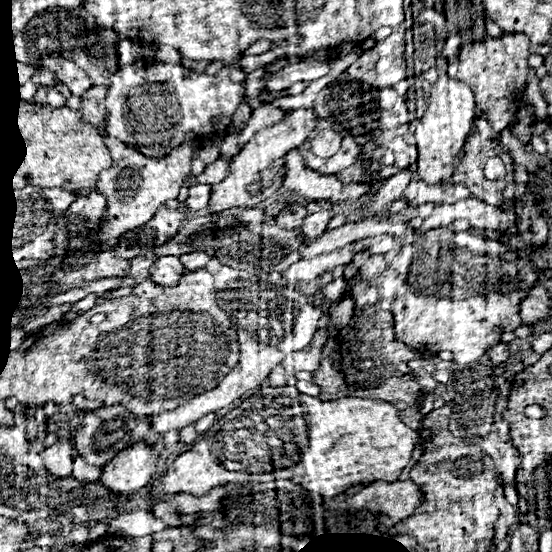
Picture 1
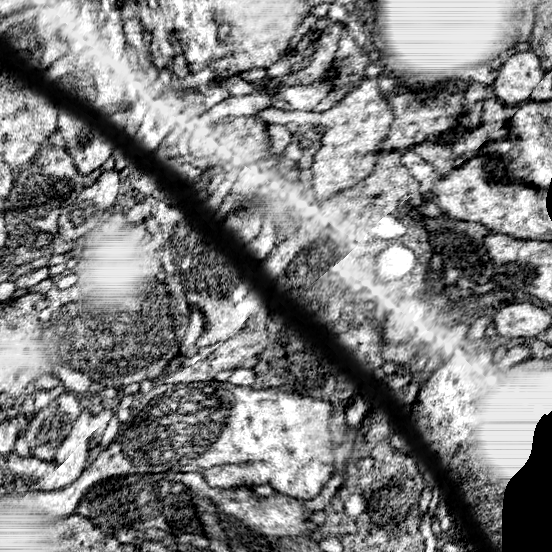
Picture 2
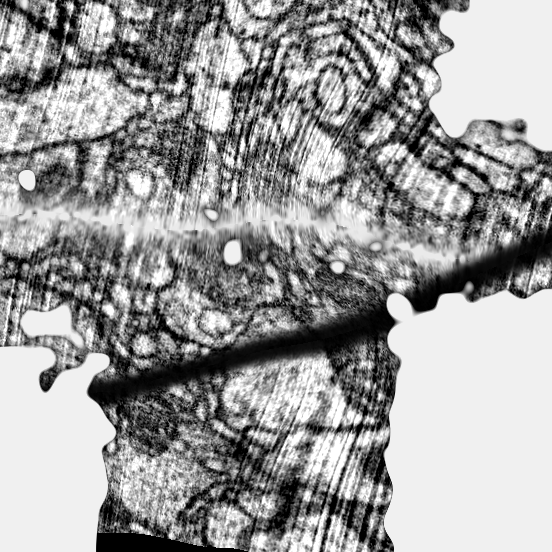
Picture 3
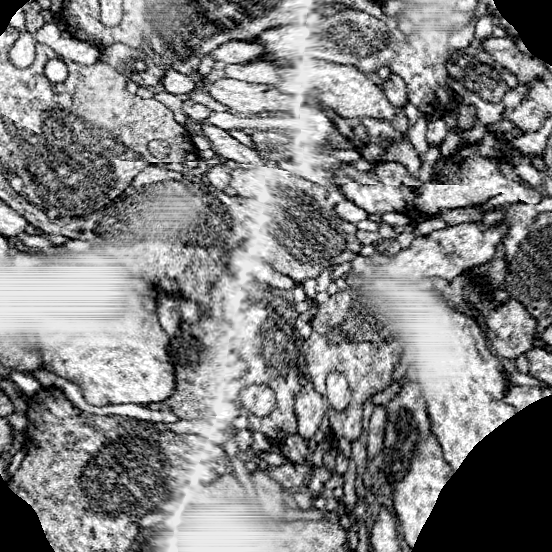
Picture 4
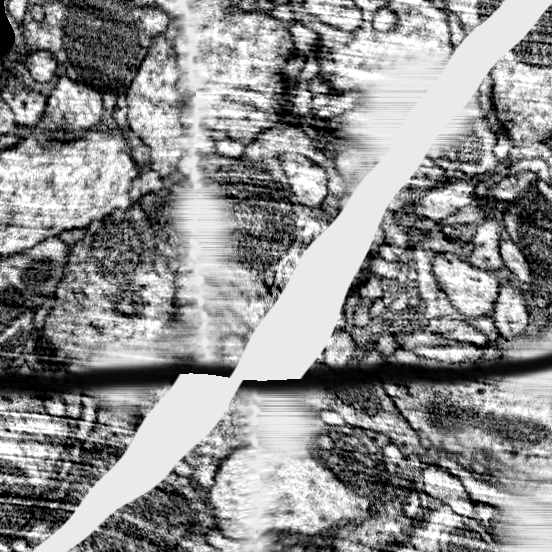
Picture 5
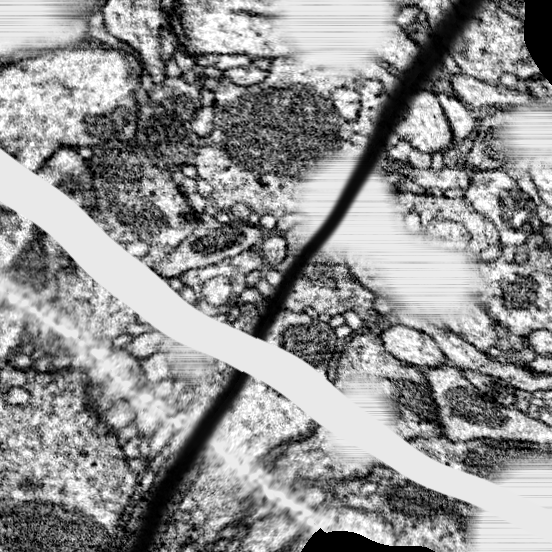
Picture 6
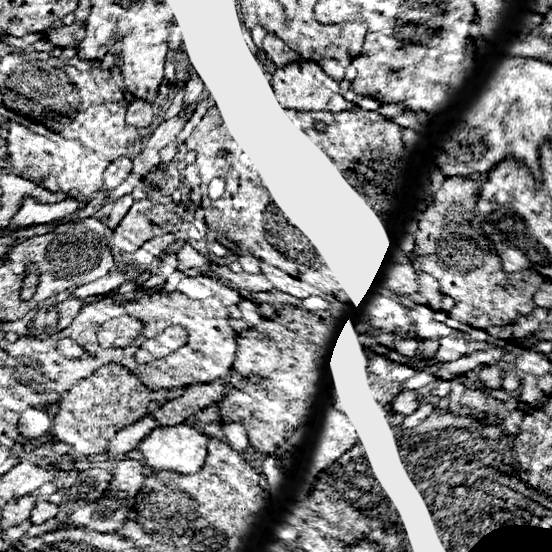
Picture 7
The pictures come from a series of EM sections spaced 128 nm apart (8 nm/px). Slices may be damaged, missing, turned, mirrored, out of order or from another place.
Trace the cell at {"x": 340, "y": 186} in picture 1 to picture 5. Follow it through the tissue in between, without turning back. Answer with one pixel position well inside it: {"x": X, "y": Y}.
{"x": 443, "y": 201}

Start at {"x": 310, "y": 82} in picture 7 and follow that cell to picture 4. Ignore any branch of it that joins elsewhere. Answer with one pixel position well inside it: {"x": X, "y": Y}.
{"x": 344, "y": 89}

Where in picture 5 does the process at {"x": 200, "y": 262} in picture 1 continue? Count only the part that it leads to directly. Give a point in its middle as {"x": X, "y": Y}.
{"x": 460, "y": 331}

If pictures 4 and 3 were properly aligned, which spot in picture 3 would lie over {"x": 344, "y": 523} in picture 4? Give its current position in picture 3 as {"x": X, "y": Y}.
{"x": 66, "y": 275}

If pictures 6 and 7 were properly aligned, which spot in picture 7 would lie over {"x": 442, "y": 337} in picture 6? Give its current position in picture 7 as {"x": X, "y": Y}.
{"x": 130, "y": 437}

